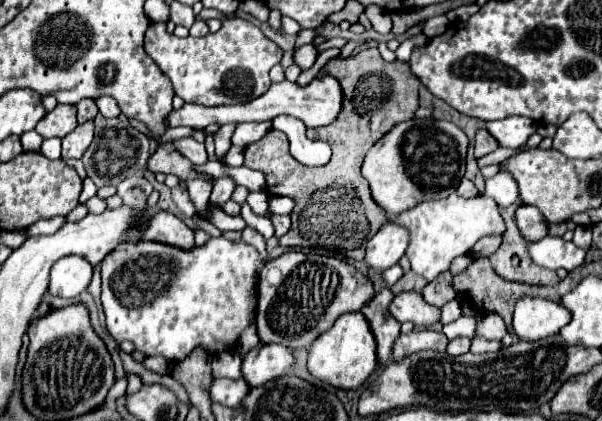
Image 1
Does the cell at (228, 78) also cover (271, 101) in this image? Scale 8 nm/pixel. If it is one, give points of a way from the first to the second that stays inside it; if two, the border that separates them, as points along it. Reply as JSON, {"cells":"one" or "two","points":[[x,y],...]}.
{"cells":"two","points":[[185,103],[201,104],[202,106],[209,107],[246,104],[246,102],[251,102],[265,94],[269,90],[271,83]]}

